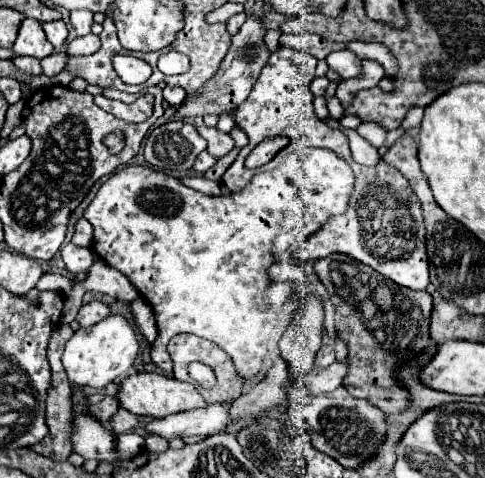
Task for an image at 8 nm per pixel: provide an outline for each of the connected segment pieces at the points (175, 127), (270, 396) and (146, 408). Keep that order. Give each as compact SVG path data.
M176 120L160 124L148 134L144 158L160 172L182 176L182 172L188 172L194 166L194 160L202 150L206 150L206 142L196 128L184 120Z
M278 356L272 364L272 368L268 370L268 374L264 376L264 380L260 380L256 386L252 386L246 394L242 394L230 410L230 418L242 418L242 416L252 416L252 414L260 414L270 410L276 404L286 404L286 394L282 392L282 384L284 380L290 376L290 368L288 362Z
M138 372L138 374L126 376L118 386L116 398L118 398L120 406L130 410L132 414L152 416L152 418L164 418L168 414L184 412L190 408L200 408L206 404L204 398L200 396L200 392L192 384L180 382L180 380L164 376L164 374L154 374L154 372Z

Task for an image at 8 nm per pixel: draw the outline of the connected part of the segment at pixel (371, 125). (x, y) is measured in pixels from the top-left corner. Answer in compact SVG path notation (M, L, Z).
M362 122L362 124L356 128L356 132L358 132L362 138L370 140L376 148L380 148L380 144L384 144L386 134L388 134L388 130L386 130L384 126L376 124L376 122Z

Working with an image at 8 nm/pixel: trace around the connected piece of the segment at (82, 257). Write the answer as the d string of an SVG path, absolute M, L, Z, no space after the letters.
M72 242L62 248L62 258L66 262L66 268L72 274L86 272L92 266L92 262L94 262L94 254L92 254L90 248L82 248L82 246L76 246Z

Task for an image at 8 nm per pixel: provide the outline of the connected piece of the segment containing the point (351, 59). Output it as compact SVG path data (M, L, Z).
M338 50L338 52L332 52L328 54L326 58L330 70L336 70L342 78L354 78L360 74L360 66L362 66L362 60L352 54L350 50Z

